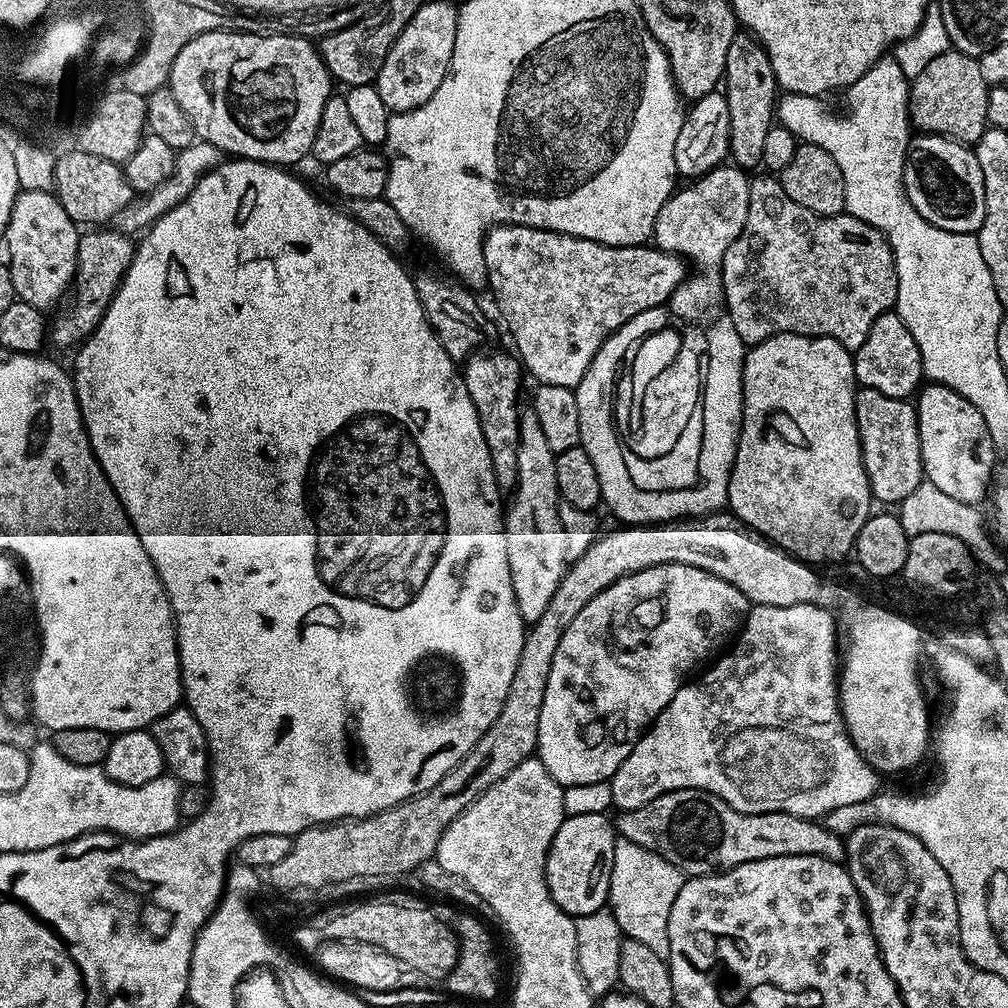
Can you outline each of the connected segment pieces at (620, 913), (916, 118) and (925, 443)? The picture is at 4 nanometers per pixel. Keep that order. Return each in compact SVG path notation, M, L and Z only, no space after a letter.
M617 843L608 904L623 935L629 940L637 940L645 946L650 946L654 954L667 957L670 950L670 906L674 906L674 898L678 898L678 890L682 890L685 879L684 873L670 862L666 862L666 858L637 844Z
M955 50L940 54L926 66L922 74L910 80L908 118L911 127L920 134L948 136L961 144L975 145L990 127L986 114L989 87L986 78L982 78L977 57Z
M925 383L915 401L918 438L922 442L922 466L927 483L956 504L980 504L989 499L994 483L998 453L990 438L986 418L978 414L978 406L966 402L945 384Z

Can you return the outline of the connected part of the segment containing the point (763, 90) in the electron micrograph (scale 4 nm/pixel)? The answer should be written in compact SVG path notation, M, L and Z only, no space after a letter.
M747 30L737 31L734 42L730 42L730 50L726 50L722 91L730 106L728 154L731 163L745 170L759 169L762 165L762 149L766 147L766 134L770 134L770 130L774 127L778 85L774 78L774 66L770 66L766 50Z

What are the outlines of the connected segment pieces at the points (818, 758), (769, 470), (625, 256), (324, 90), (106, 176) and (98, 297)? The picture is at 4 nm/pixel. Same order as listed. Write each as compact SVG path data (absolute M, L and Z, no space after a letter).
M799 604L798 606L751 605L748 609L748 616L744 620L744 627L740 629L731 647L707 669L709 672L705 676L697 675L691 682L681 683L674 698L670 698L668 705L657 714L656 719L652 721L650 727L641 736L640 741L634 746L634 750L630 750L626 762L622 762L622 766L618 766L618 770L612 775L610 781L612 786L611 803L617 804L617 809L620 812L638 810L638 806L646 806L646 802L654 802L654 798L667 792L697 788L722 798L727 804L734 806L734 810L746 814L785 812L795 816L823 818L830 810L838 810L838 806L850 806L854 802L862 802L875 792L881 791L881 773L869 766L863 754L854 746L854 742L848 736L848 728L844 725L844 716L840 713L838 628L836 632L836 620L832 616L835 615L829 609L819 608L813 604Z
M787 332L781 336L772 336L761 344L753 344L744 354L744 418L740 422L740 440L736 444L736 457L732 463L732 471L728 473L728 502L731 515L741 520L743 524L755 530L760 536L796 556L806 564L821 566L831 560L840 560L851 553L856 546L856 539L862 526L873 515L874 501L868 475L862 462L862 450L856 425L856 371L854 356L849 349L844 348L834 338L825 336L799 336Z
M500 224L496 228L488 229L488 235L484 238L484 272L488 276L488 284L492 287L492 296L496 299L496 304L500 307L500 312L504 315L504 320L508 323L508 332L512 335L512 340L516 343L514 349L515 355L518 357L521 365L530 375L540 384L549 384L550 386L566 386L575 390L582 378L586 374L586 370L597 363L599 354L607 345L608 338L613 336L615 332L621 331L625 326L632 323L633 318L638 314L642 314L651 308L658 308L667 305L672 299L674 290L678 290L678 286L683 284L689 275L690 268L683 256L676 256L672 252L663 252L655 246L610 246L609 244L599 244L593 240L586 238L578 238L570 234L562 234L561 232L551 232L545 228L531 228L525 224Z
M208 32L202 34L192 41L183 41L181 48L175 49L172 66L168 71L167 87L172 89L174 98L178 98L178 104L190 118L197 137L214 146L218 146L221 153L232 158L243 158L246 160L260 160L263 164L274 164L277 166L292 166L303 156L307 157L312 150L314 134L318 130L318 122L322 122L322 106L334 94L334 81L328 73L328 67L320 57L320 49L309 37L306 36L263 36L262 34L246 34L245 32Z
M71 150L63 157L62 155L56 161L56 186L54 194L60 200L62 210L70 214L70 218L76 221L80 226L104 226L109 222L115 221L116 215L134 199L132 187L126 182L123 167L106 158L98 158L89 152Z
M108 226L99 230L88 230L81 235L76 255L76 279L70 289L72 305L56 321L51 321L50 344L56 348L75 349L81 341L92 335L92 331L106 314L120 283L124 281L133 251L133 237Z

